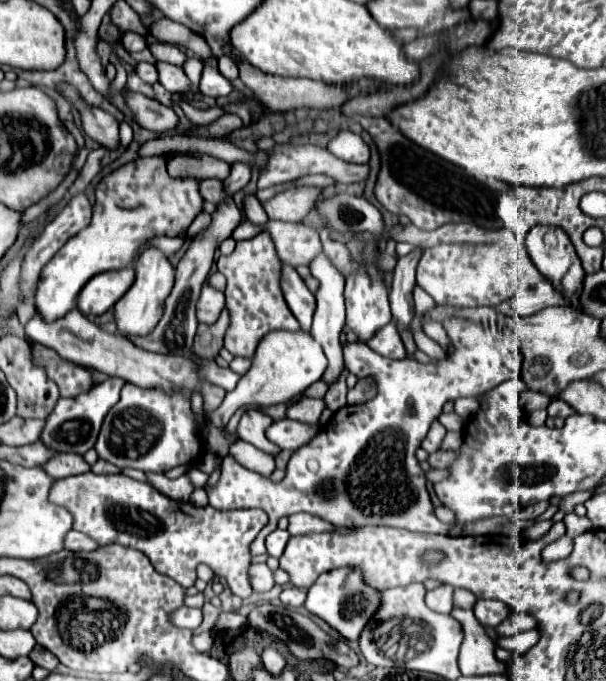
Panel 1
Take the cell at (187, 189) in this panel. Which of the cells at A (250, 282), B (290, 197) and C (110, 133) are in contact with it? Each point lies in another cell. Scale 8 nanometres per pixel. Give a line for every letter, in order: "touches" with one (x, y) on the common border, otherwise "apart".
A: apart
B: apart
C: apart

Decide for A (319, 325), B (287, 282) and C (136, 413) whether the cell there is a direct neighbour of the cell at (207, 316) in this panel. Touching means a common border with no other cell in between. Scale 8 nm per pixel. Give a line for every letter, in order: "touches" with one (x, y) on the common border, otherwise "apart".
A: apart
B: apart
C: apart

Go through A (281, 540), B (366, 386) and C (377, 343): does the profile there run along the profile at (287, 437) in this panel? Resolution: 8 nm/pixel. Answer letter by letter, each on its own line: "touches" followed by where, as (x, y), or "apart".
A: apart
B: apart
C: apart

